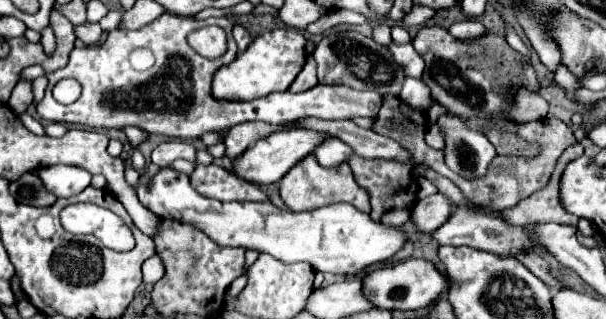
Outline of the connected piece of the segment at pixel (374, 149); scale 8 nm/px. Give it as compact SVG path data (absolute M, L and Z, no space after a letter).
M305 118L305 120L301 120L299 126L329 132L329 134L337 136L339 140L349 144L355 150L355 154L361 156L361 158L401 160L403 164L413 160L409 156L409 152L405 152L405 148L401 148L401 144L397 144L395 140L385 138L385 136L373 132L373 130L363 130L355 122L349 122L349 120L333 120L333 122L329 122L329 120Z

